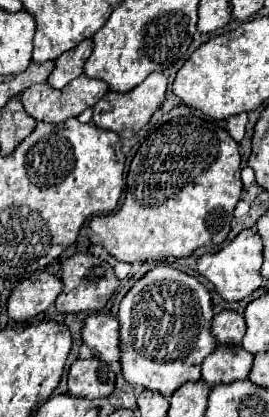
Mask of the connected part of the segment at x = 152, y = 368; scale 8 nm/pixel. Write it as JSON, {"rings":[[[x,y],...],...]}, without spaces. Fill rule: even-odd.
{"rings":[[[168,264],[154,266],[122,298],[120,320],[120,364],[126,382],[158,390],[166,398],[184,382],[200,380],[202,360],[216,348],[210,332],[212,318],[206,322],[208,288],[182,270]]]}

